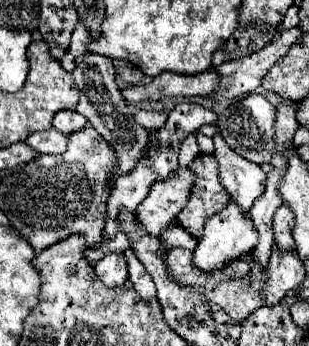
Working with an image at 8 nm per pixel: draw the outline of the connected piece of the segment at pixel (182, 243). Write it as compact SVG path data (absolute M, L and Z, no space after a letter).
M167 225L167 229L163 229L163 233L159 235L161 241L161 257L167 255L169 249L173 247L185 247L185 249L193 249L197 245L197 239L191 237L191 233L187 233L181 225Z

